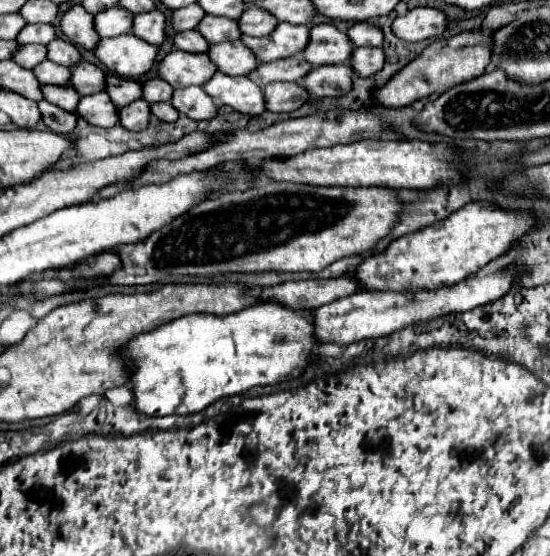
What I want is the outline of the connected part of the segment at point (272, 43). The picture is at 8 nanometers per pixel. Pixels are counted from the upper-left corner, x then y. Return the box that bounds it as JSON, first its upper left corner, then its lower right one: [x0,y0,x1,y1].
[241,23,309,63]

